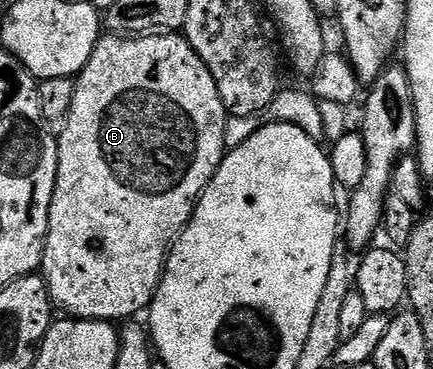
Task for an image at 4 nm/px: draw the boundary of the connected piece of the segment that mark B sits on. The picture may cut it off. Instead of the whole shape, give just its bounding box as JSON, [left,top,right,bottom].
[40,34,228,322]

